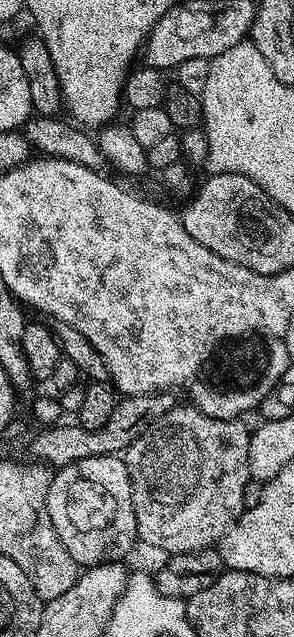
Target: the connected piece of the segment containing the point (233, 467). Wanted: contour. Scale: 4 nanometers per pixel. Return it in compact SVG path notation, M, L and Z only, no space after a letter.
M192 404L184 405L174 405L123 451L131 480L138 539L157 550L166 550L169 556L208 550L220 543L221 537L235 525L245 509L243 488L247 488L251 480L247 464L250 427L245 427L244 421L235 418L215 420L196 410Z

